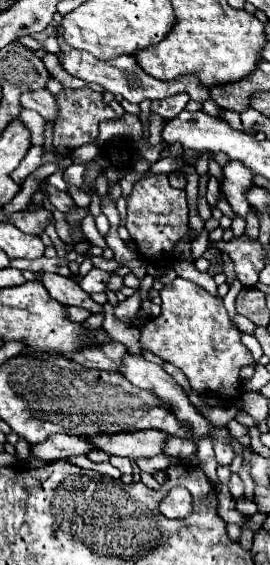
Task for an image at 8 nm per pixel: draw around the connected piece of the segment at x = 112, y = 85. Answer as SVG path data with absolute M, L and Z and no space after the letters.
M58 29L58 43L60 43L60 49L62 49L62 53L58 55L58 59L60 59L60 63L64 65L64 69L70 75L74 75L78 79L84 79L86 83L98 83L106 91L110 91L114 95L122 95L130 103L136 103L138 105L138 103L142 103L146 99L150 99L150 101L152 99L166 99L166 97L176 95L176 93L182 93L182 91L186 91L190 95L190 99L194 99L194 101L206 101L206 99L210 99L208 89L200 83L200 79L196 75L176 77L172 81L156 81L154 77L146 75L140 69L140 65L136 63L136 59L132 55L122 55L122 57L112 59L112 61L100 61L100 59L92 57L90 53L84 53L84 51L78 51L78 49L70 49L68 45L64 45L64 39L60 35L60 29Z

